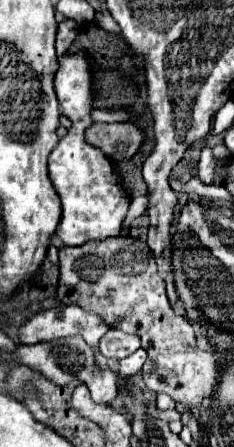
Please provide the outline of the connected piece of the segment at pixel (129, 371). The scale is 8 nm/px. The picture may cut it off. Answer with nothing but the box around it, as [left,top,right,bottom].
[120,348,147,376]

